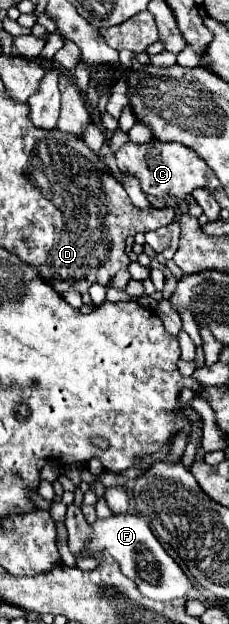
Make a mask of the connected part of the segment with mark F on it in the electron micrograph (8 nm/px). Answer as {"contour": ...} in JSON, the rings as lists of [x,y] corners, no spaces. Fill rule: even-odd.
{"contour":[[[112,515],[108,519],[96,519],[92,523],[92,535],[90,545],[86,549],[90,551],[102,551],[102,547],[118,561],[122,573],[132,579],[138,587],[138,591],[156,601],[174,601],[174,599],[186,599],[196,589],[192,581],[186,577],[186,573],[180,569],[180,565],[164,551],[160,541],[152,535],[148,523],[138,515]]]}

